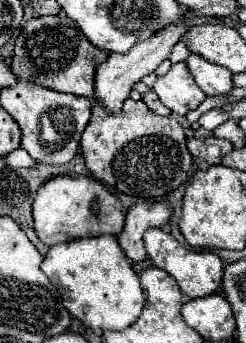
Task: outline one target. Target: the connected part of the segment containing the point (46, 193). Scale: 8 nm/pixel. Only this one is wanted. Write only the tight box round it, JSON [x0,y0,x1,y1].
[33,175,125,247]

